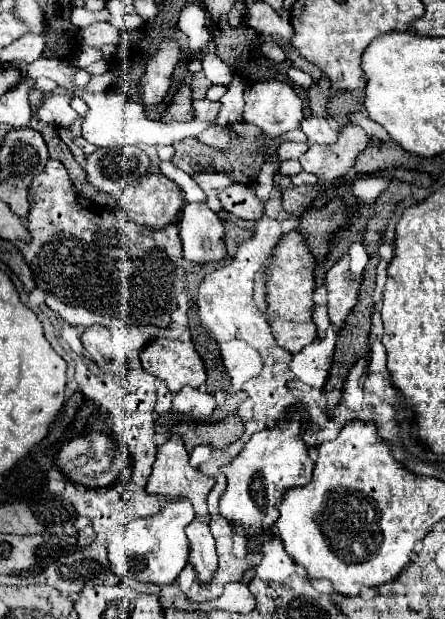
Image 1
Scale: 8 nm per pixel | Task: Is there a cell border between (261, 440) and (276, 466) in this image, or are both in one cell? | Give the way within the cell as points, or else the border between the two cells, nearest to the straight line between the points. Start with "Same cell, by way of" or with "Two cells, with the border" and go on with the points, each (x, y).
Same cell, by way of (269, 448)

